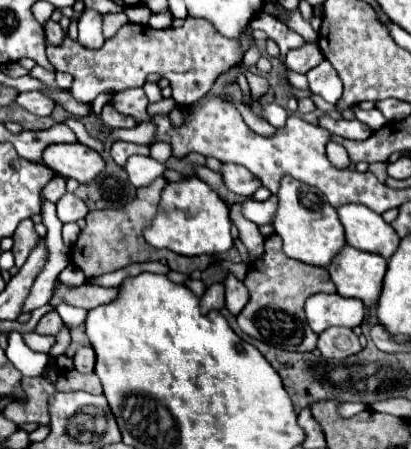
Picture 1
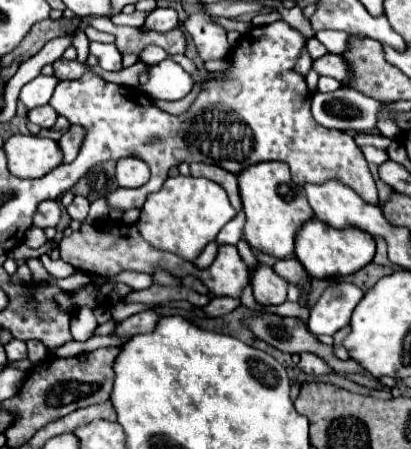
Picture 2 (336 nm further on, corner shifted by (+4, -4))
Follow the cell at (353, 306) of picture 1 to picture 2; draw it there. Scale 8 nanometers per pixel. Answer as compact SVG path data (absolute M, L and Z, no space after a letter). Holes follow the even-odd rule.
M341 282L341 284L329 286L321 294L317 304L311 308L309 330L315 336L321 336L321 334L333 336L337 330L349 324L351 314L355 306L361 302L361 298L363 298L363 292L355 284Z

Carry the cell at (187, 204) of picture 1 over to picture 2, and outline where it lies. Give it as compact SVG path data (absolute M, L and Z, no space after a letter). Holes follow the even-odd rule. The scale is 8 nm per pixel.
M175 176L167 178L163 188L155 194L149 194L141 216L137 220L137 230L141 236L155 248L173 252L183 260L195 260L201 250L215 240L219 230L233 220L237 210L231 206L225 190L207 180L207 178L193 178L193 176Z

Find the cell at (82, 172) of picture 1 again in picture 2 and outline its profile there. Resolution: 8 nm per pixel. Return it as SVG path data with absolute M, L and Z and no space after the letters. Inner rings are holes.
M15 134L5 146L9 172L19 178L41 178L61 164L63 152L51 138L33 134Z

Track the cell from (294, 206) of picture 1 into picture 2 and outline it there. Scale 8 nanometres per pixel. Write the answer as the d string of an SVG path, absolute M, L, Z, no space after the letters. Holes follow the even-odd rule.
M259 162L237 174L239 194L245 212L243 238L251 248L257 248L275 258L285 258L295 250L295 232L313 218L313 210L305 200L305 192L289 176L285 162Z

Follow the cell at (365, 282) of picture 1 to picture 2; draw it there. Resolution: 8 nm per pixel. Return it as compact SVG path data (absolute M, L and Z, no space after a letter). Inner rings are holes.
M311 218L307 224L299 228L295 234L295 256L305 266L305 270L315 278L331 278L331 276L347 276L351 272L367 266L375 256L375 238L359 228L329 228L329 224L321 224L321 220Z

